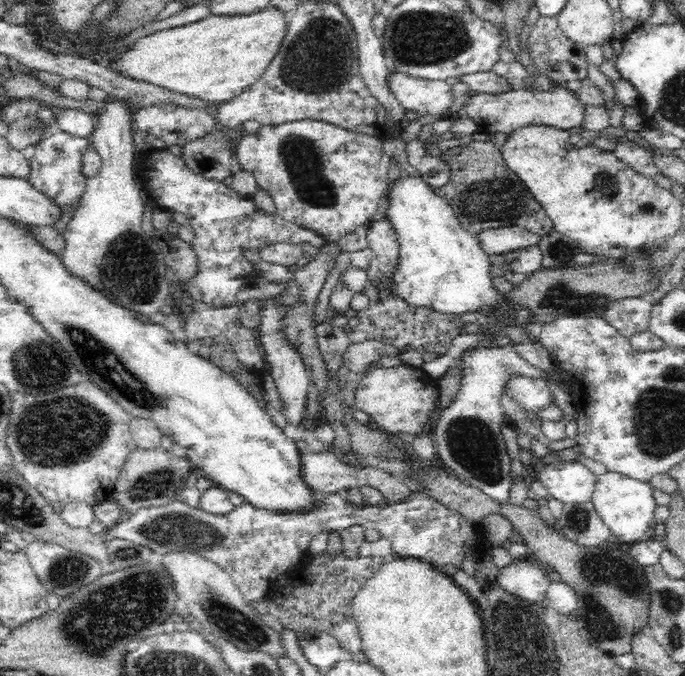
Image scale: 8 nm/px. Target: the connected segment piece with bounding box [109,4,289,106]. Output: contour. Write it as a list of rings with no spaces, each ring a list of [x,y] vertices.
[[[271,4],[252,14],[211,14],[198,22],[139,39],[132,48],[114,55],[109,68],[116,74],[145,80],[217,106],[242,94],[266,72],[287,36],[288,23],[287,12]]]

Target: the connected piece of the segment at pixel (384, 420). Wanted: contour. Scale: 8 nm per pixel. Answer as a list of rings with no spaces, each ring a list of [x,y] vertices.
[[[402,363],[391,368],[366,370],[358,379],[353,406],[366,412],[380,429],[412,435],[422,435],[430,431],[434,424],[439,379],[428,376],[421,367],[415,368]]]

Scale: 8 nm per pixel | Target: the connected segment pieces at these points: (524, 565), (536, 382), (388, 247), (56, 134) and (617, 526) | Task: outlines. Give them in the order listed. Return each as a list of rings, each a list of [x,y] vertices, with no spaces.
[[[528,560],[513,561],[500,571],[496,583],[506,592],[530,603],[544,600],[550,586],[545,566]]]
[[[520,373],[509,374],[504,392],[529,413],[536,413],[552,402],[550,388],[541,378],[529,378]]]
[[[388,217],[382,220],[370,221],[367,232],[369,248],[373,258],[368,266],[367,274],[369,281],[386,281],[398,265],[399,243],[398,236]]]
[[[51,129],[29,152],[31,175],[27,176],[27,179],[36,190],[51,196],[60,207],[60,210],[66,211],[71,207],[75,208],[78,198],[84,192],[84,184],[87,180],[80,171],[82,157],[90,146],[89,138]]]
[[[607,471],[597,476],[591,501],[600,514],[600,519],[604,521],[604,525],[611,530],[613,542],[638,542],[648,538],[646,531],[650,528],[650,523],[654,521],[653,513],[657,505],[653,490],[649,482],[630,478],[621,472]]]

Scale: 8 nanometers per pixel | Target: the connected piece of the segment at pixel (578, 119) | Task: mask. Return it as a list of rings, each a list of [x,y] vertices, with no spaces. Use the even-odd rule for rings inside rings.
[[[552,84],[548,90],[536,91],[531,87],[510,90],[500,94],[469,94],[466,103],[466,116],[478,120],[487,130],[503,131],[509,135],[520,126],[543,124],[562,130],[576,128],[584,122],[585,104],[577,97],[577,93],[567,89],[565,84]]]

